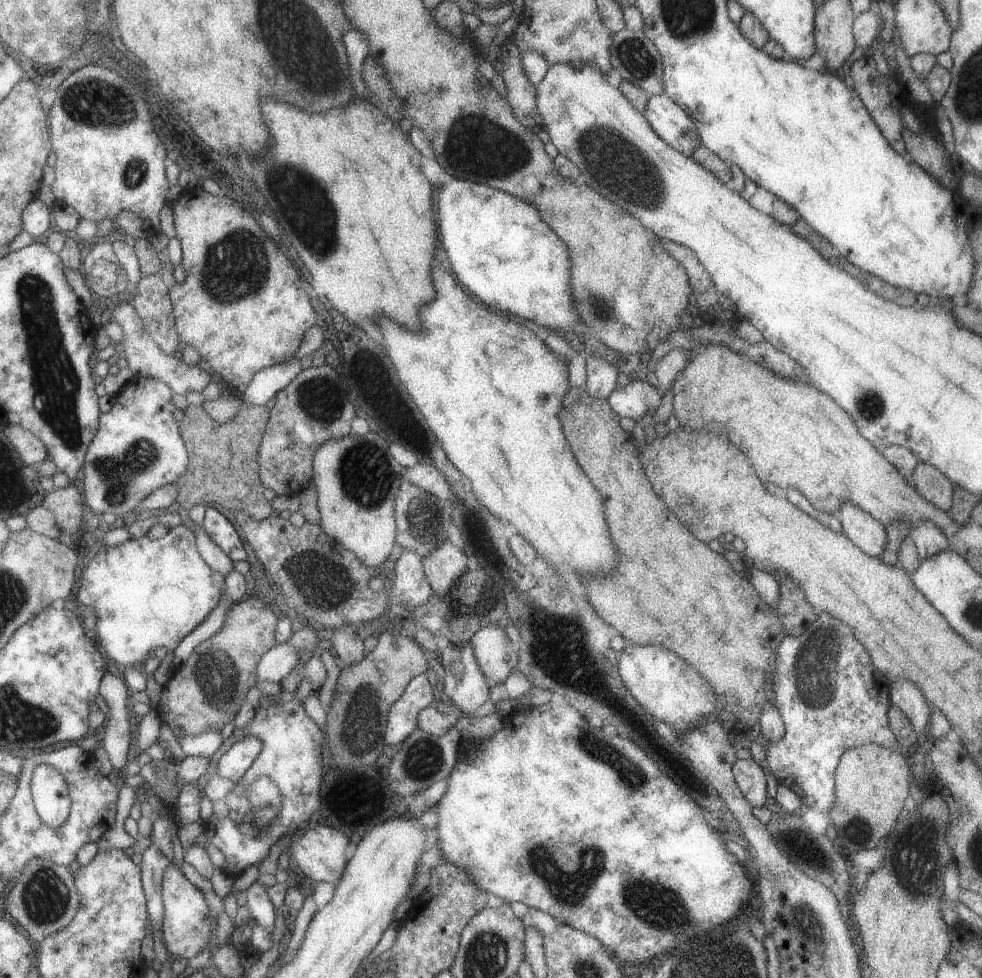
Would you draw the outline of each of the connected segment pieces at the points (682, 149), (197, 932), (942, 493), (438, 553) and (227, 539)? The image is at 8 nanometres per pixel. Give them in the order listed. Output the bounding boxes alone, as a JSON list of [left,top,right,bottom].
[[643,95,701,158],[163,864,211,960],[909,462,953,512],[422,540,465,596],[203,507,247,560]]

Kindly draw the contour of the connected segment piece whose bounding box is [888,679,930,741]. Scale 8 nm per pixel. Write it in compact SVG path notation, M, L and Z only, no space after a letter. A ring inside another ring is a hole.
M907 679L891 681L889 684L890 704L903 712L910 722L913 732L925 741L925 733L930 719L930 710L920 690Z

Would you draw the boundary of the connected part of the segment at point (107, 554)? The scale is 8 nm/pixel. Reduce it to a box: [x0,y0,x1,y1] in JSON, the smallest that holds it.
[76,525,226,667]

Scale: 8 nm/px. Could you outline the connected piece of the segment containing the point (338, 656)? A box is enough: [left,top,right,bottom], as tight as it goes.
[330,626,365,667]

